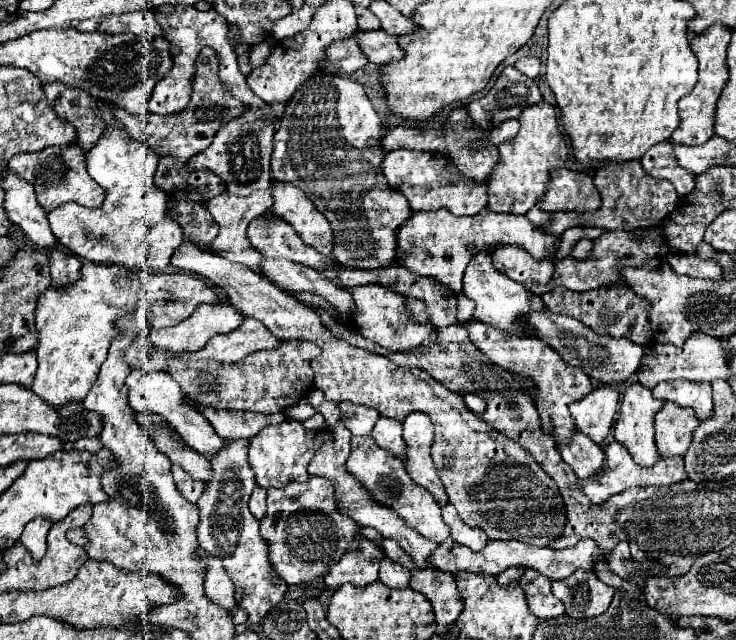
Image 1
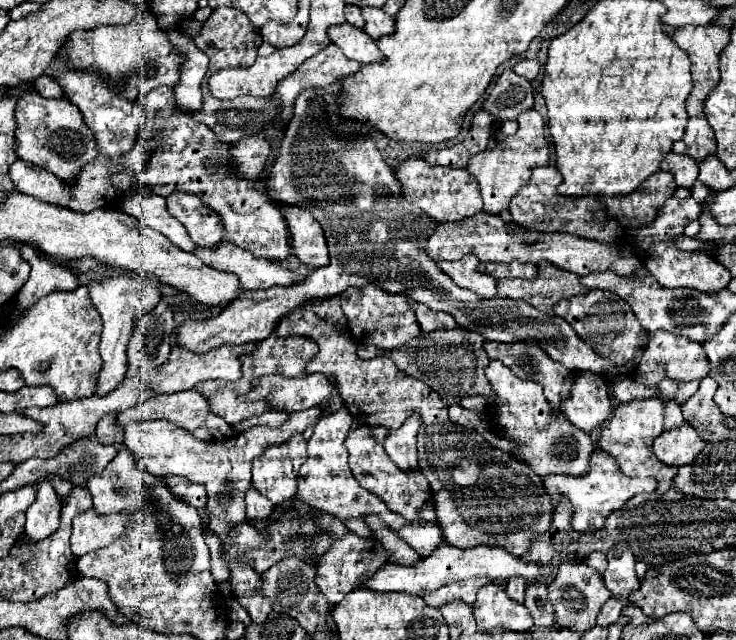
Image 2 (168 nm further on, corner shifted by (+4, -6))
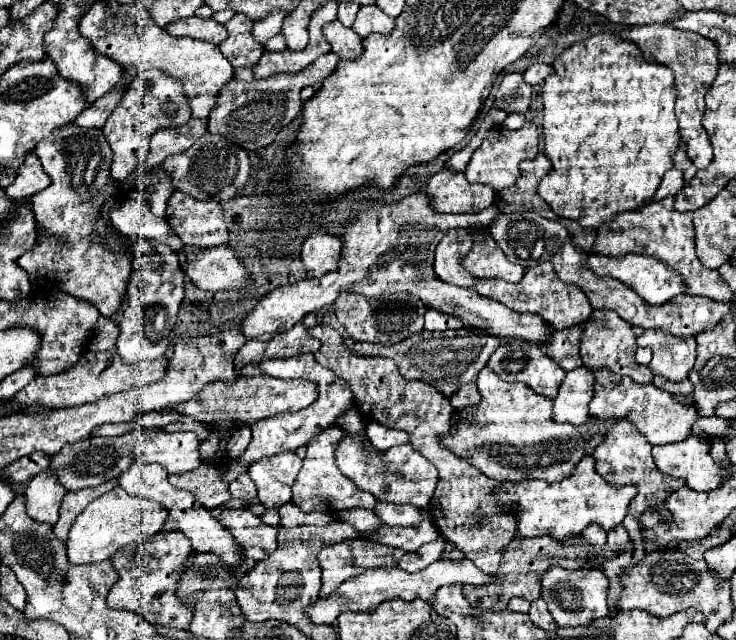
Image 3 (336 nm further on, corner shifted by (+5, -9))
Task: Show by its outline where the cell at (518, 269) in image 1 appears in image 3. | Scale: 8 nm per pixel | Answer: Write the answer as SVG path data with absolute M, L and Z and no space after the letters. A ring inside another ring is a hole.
M487 229L475 231L473 247L461 259L461 265L477 279L503 279L517 283L523 277L523 267L507 261Z

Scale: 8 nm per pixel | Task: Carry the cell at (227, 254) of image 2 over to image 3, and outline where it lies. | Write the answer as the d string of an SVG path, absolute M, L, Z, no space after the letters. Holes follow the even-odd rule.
M183 245L183 249L177 251L177 257L181 257L181 269L185 275L199 289L229 291L251 283L245 265L237 259L235 249L229 245L211 249Z

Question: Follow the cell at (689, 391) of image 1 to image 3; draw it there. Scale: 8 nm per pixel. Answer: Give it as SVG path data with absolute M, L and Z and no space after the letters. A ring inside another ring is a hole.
M653 377L653 385L657 385L659 389L667 391L667 393L677 393L677 395L691 395L693 393L693 383L687 379L687 381L679 381L679 383L671 383L671 381L665 381L663 377Z

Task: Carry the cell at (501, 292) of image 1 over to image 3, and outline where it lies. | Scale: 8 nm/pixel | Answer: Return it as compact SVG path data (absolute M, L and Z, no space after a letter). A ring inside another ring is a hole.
M449 229L439 241L435 251L433 269L437 277L451 285L473 287L477 279L471 277L461 265L461 257L465 257L469 249L471 249L471 233L467 229Z

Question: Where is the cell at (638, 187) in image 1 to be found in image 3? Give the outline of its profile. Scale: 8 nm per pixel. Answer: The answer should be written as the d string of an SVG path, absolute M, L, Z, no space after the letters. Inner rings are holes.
M671 169L669 173L665 173L665 177L663 177L663 187L659 187L659 191L663 191L663 197L667 197L667 195L679 193L679 189L681 189L683 185L685 185L683 171L681 171L681 169Z

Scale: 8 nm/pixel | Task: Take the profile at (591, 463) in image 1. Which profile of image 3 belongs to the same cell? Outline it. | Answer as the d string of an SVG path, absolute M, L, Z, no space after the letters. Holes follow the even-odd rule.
M489 367L481 369L477 389L481 395L479 405L453 413L451 429L441 445L495 481L543 479L553 483L573 473L585 455L585 441L577 427L551 421L553 403L549 397L541 397L525 383L503 381Z

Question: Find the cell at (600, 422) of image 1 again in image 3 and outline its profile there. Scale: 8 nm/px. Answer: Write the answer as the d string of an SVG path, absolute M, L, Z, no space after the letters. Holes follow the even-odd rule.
M581 367L569 371L553 399L553 421L583 425L589 421L589 401L593 399L593 375L589 369Z

